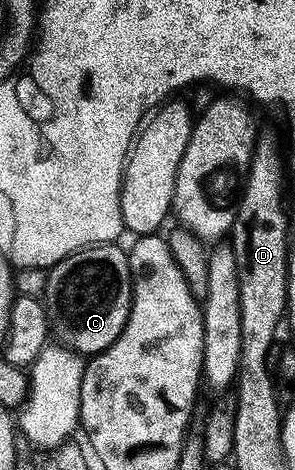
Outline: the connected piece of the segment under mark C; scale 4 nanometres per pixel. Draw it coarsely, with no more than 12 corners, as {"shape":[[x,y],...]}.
{"shape":[[87,246],[47,271],[51,337],[83,356],[118,340],[128,255]]}

